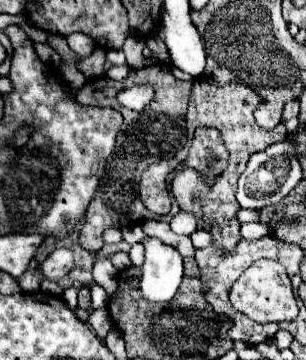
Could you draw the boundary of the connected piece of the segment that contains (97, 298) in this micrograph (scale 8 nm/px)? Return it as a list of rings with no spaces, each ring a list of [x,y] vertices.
[[[94,281],[92,282],[92,285],[90,287],[90,293],[91,293],[91,300],[93,305],[93,311],[105,307],[107,305],[107,293],[101,286],[99,286]]]

